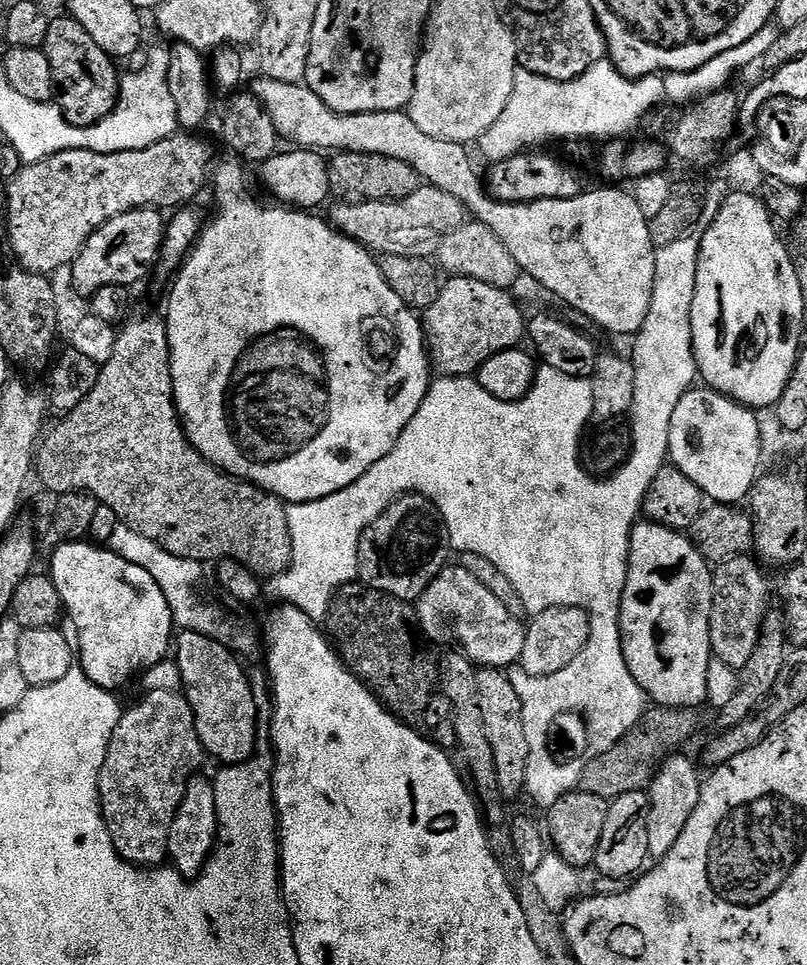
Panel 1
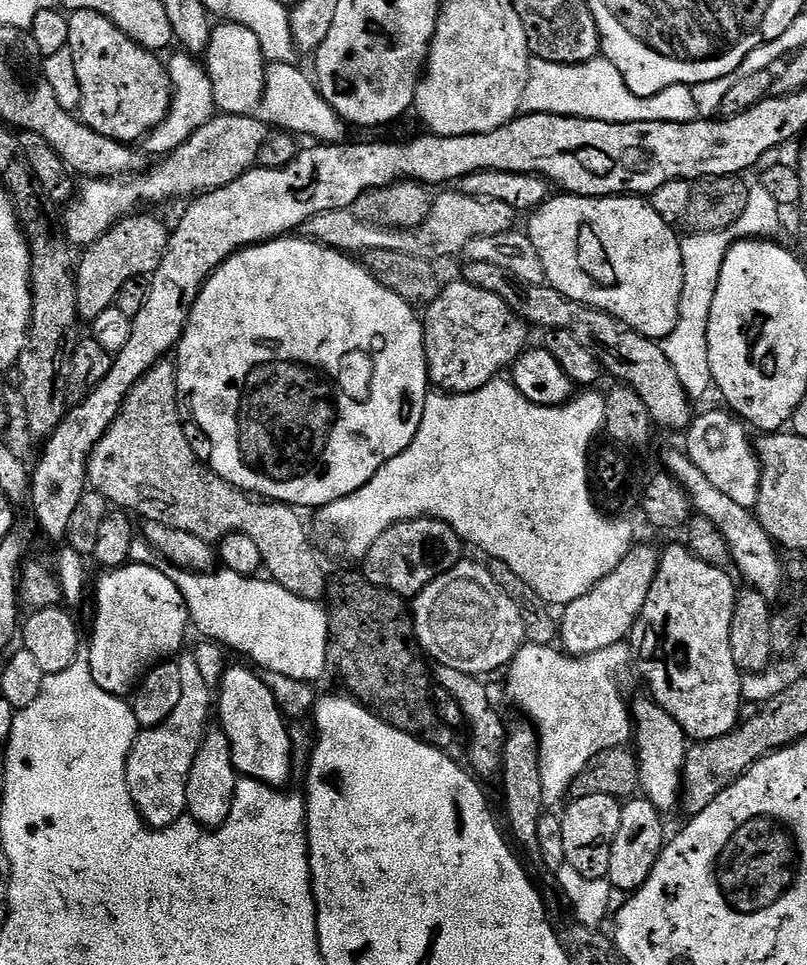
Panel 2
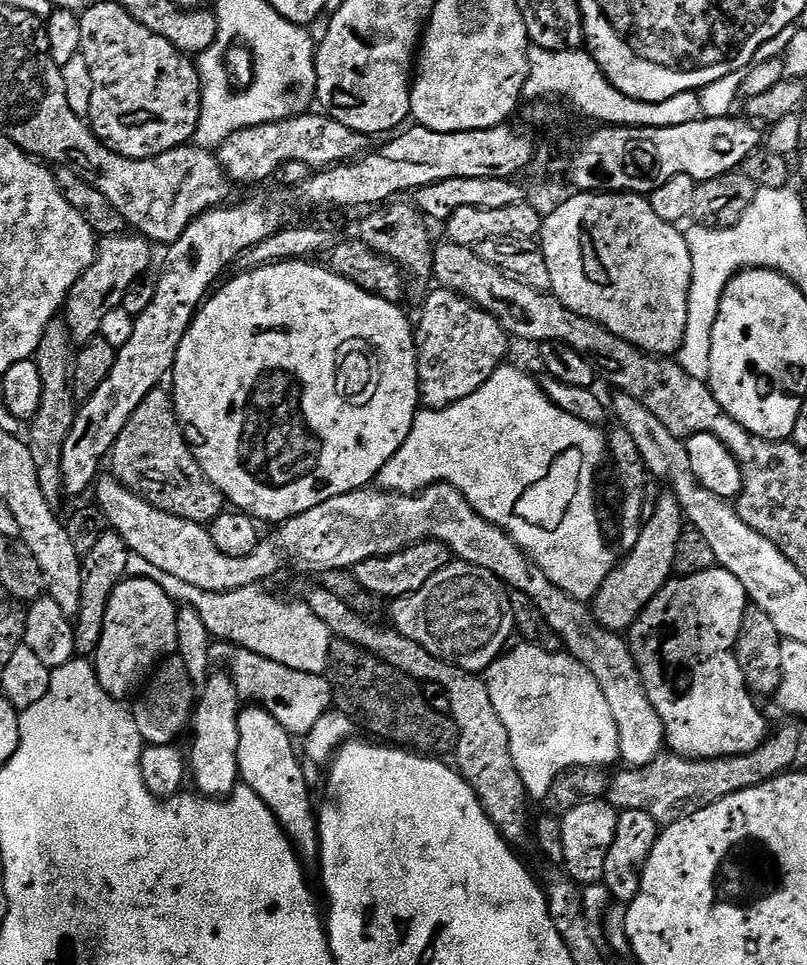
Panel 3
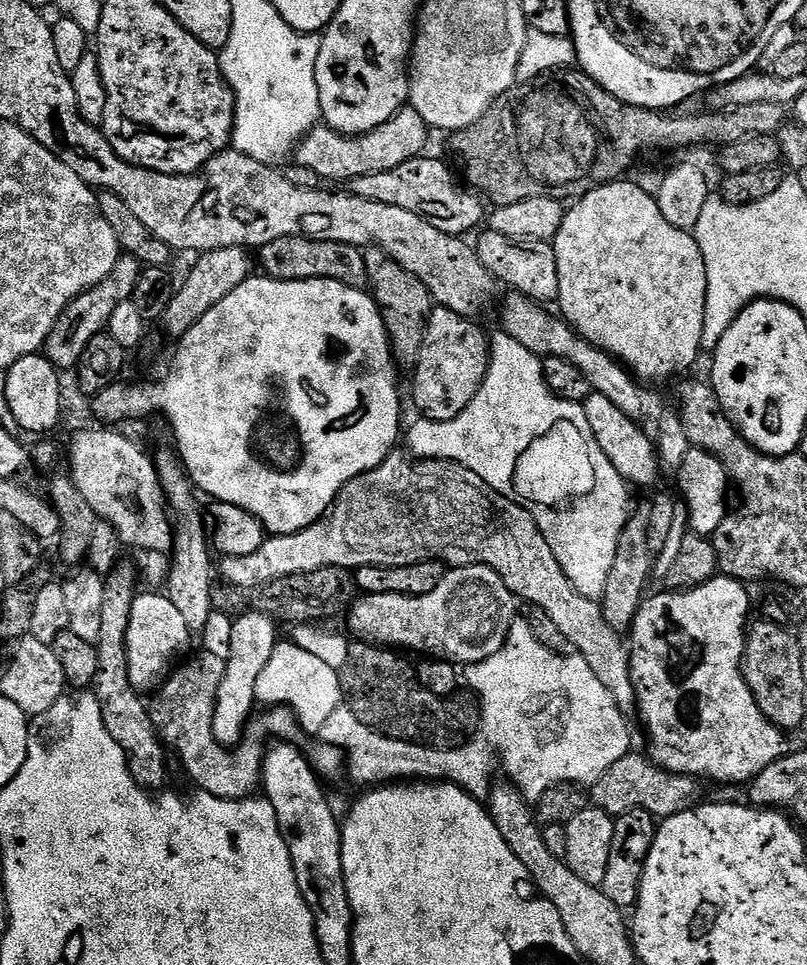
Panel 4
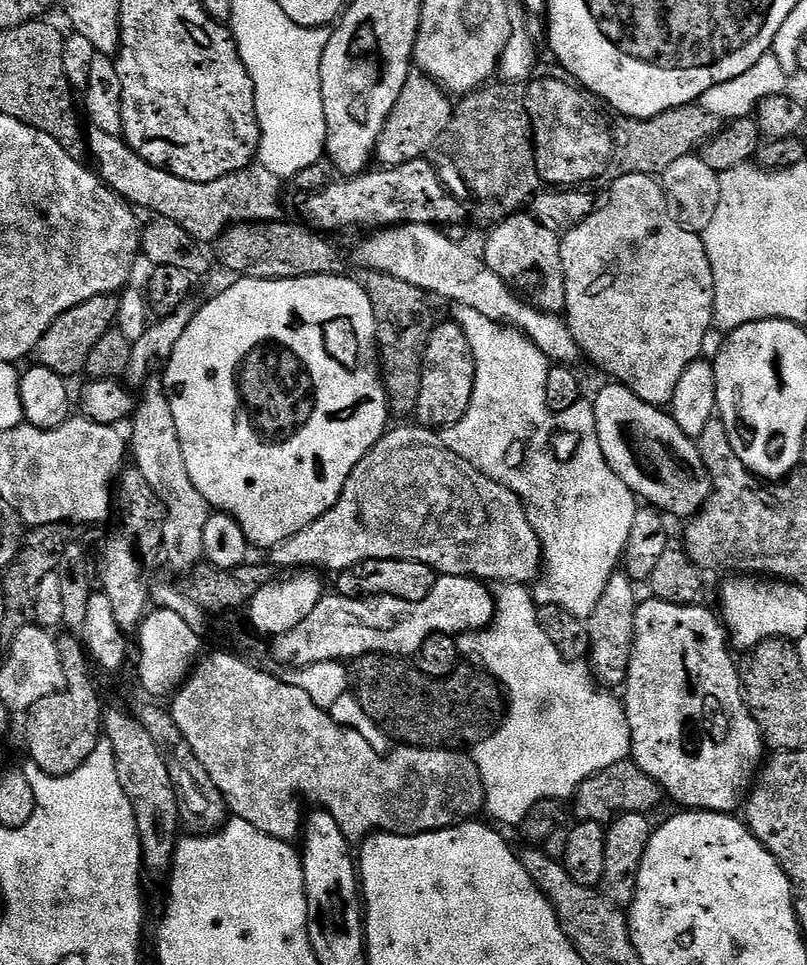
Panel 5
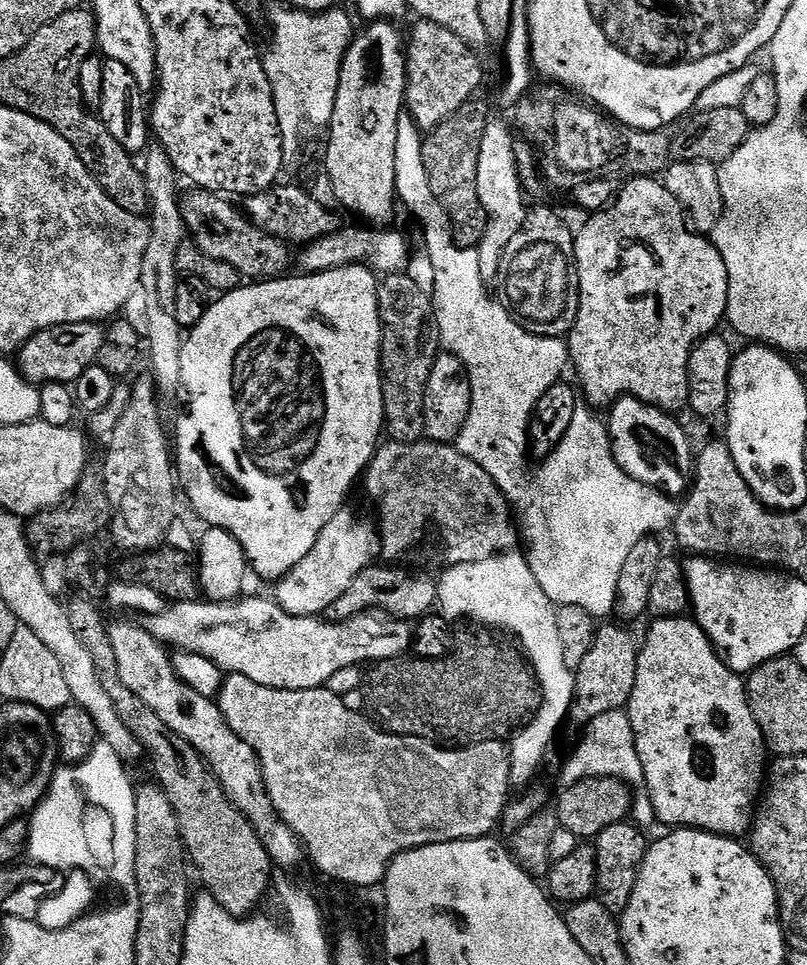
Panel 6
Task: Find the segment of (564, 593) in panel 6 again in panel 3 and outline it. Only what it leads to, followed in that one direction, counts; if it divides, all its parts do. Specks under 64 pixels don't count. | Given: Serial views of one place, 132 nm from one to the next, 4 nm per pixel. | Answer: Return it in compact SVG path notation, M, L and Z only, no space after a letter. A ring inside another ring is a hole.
M501 366L490 374L490 378L470 398L462 398L462 402L454 402L448 408L434 408L431 410L417 411L414 422L408 430L408 437L401 440L400 448L382 466L378 473L379 487L394 492L405 494L415 494L423 492L430 484L443 482L452 484L472 503L474 510L482 514L492 524L497 524L501 530L508 534L508 537L516 543L522 551L527 554L532 563L544 571L546 576L566 594L570 594L576 600L585 602L591 601L599 588L606 582L606 578L612 572L614 560L612 552L608 549L608 544L604 541L604 532L600 529L600 516L596 513L596 467L600 464L600 459L606 456L606 436L595 424L587 424L584 420L574 418L566 414L544 393L541 381L535 380L528 372L523 372L520 368L508 368Z

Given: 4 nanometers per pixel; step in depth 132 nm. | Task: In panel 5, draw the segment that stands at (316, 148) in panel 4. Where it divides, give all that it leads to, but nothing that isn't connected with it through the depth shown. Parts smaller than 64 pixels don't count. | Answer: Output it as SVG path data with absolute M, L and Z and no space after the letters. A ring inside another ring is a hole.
M423 74L409 75L406 86L400 88L398 102L392 104L390 118L384 120L384 129L376 143L375 163L385 168L397 168L411 160L427 157L437 147L439 136L452 120L453 111L449 93L439 84Z

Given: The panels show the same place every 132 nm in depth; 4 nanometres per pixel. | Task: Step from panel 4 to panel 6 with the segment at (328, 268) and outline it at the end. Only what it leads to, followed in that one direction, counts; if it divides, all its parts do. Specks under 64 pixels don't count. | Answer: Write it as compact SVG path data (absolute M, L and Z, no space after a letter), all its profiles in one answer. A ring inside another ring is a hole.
M193 187L192 192L183 193L182 199L179 201L180 212L184 216L184 227L189 233L194 235L194 243L202 250L202 254L206 254L210 258L218 258L230 262L230 266L234 266L234 270L240 272L241 277L260 276L259 278L280 278L285 275L284 272L288 268L288 263L293 263L294 256L290 251L289 245L272 236L269 232L264 232L248 219L243 211L240 212L235 208L231 199L225 198L218 192L207 192L204 188Z

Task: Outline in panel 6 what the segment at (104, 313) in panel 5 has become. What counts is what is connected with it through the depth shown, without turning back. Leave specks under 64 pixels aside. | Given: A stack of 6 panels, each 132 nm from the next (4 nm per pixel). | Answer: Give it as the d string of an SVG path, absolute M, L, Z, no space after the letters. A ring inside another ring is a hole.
M87 320L73 324L59 324L53 328L42 328L18 349L20 375L31 384L43 386L50 383L75 385L78 377L96 364L98 350L102 350L105 325Z

